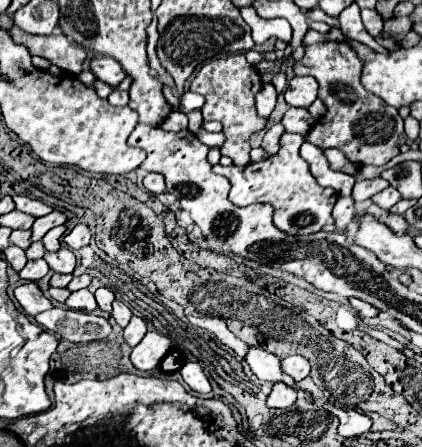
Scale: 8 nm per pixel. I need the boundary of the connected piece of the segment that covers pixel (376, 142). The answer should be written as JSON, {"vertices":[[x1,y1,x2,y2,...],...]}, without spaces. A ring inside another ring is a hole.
{"vertices":[[316,43,306,47,306,55,294,63,296,75,312,75,320,83,318,97,328,107,326,115,316,121,306,141,318,147,336,147,352,159,352,163,386,165,400,155,400,145,406,143,406,133,398,109,386,105,376,95,362,89,360,83,362,63,348,45,340,43]]}

